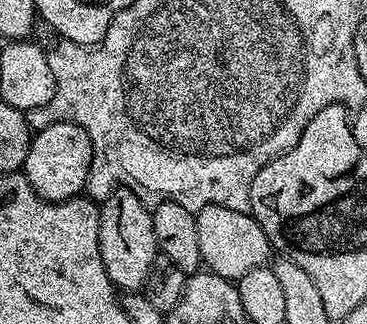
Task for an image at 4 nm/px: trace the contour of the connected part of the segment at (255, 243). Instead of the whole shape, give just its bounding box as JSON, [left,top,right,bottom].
[195,204,270,280]

